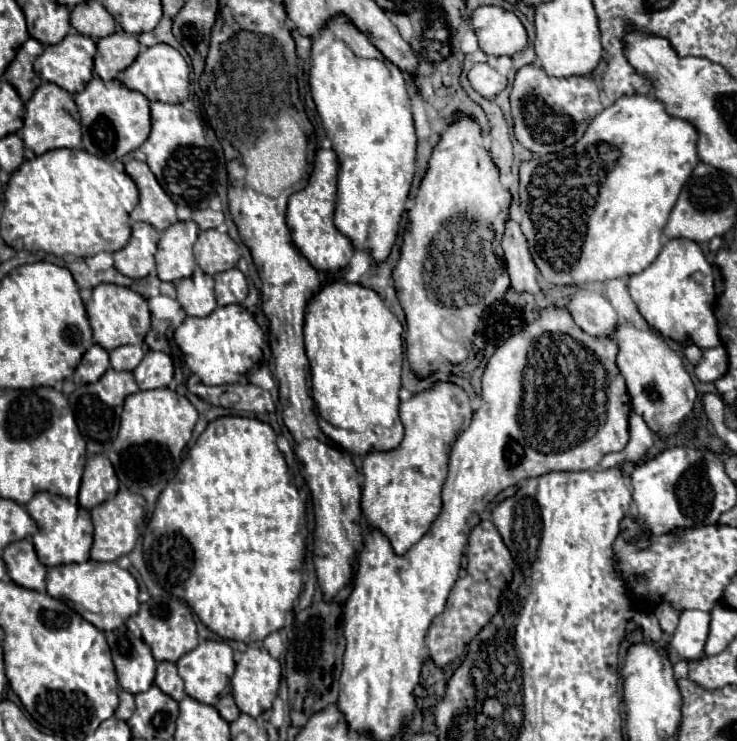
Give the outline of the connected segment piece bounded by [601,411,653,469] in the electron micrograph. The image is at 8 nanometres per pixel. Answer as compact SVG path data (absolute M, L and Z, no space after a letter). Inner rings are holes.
M631 411L631 415L629 415L629 435L631 435L631 439L629 439L629 443L627 443L627 447L623 451L609 453L609 455L603 457L603 461L601 461L603 469L621 465L625 461L637 463L647 453L647 449L653 445L653 433L651 433L651 429L643 421L643 417L637 415L635 411Z

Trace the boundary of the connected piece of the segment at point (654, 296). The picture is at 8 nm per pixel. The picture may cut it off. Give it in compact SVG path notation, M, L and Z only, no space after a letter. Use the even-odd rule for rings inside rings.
M669 239L663 245L663 251L659 253L659 257L653 261L651 267L647 267L645 271L631 275L629 277L629 293L639 309L639 313L643 315L643 319L655 329L659 331L663 337L671 337L679 343L685 343L685 339L689 337L693 343L697 343L703 349L720 345L719 328L715 313L713 313L713 301L715 301L715 289L713 289L713 267L707 263L701 247L691 241L691 239Z

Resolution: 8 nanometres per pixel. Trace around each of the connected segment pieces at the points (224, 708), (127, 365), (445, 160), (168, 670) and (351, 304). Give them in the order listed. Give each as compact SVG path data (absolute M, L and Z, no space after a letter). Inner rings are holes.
M225 695L225 697L221 697L221 699L219 699L219 703L215 705L215 709L219 711L219 715L221 715L221 717L223 717L227 723L235 721L235 719L241 715L231 695Z
M123 345L123 347L117 347L109 353L111 357L111 367L115 371L133 371L141 359L143 359L143 349L139 345Z
M459 115L433 149L427 175L415 197L415 207L409 209L409 227L403 233L401 259L393 269L397 297L407 317L407 359L417 379L433 375L441 365L465 361L483 309L501 299L509 289L509 275L501 249L509 205L511 193L499 183L499 171L483 147L479 125L471 117Z
M159 663L157 665L157 673L155 673L155 685L165 693L171 695L171 699L181 701L185 697L185 689L183 689L183 679L177 673L175 663Z
M333 281L309 301L305 351L311 365L319 427L333 443L353 455L393 451L403 439L403 425L399 421L401 333L403 327L397 317L367 287Z

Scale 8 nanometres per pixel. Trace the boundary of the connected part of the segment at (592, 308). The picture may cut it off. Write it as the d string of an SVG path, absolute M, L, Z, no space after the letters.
M577 287L575 293L569 297L567 309L575 323L589 335L595 337L611 337L619 317L611 303L597 291Z

